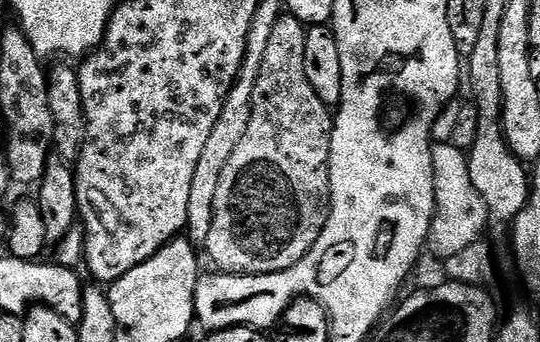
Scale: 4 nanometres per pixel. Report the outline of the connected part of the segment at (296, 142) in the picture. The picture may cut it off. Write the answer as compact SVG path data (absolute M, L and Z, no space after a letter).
M284 16L277 20L273 33L269 36L269 48L265 48L265 60L261 60L261 72L257 80L257 88L253 92L253 112L249 116L249 128L245 128L245 136L241 136L241 144L237 144L233 156L229 156L229 164L225 164L225 172L221 172L221 184L217 184L217 200L213 204L213 224L209 228L209 236L205 243L207 254L216 262L220 271L229 274L272 274L287 270L297 265L317 244L331 211L331 127L332 111L313 92L313 84L309 84L309 76L305 76L305 40L307 26L292 16Z

